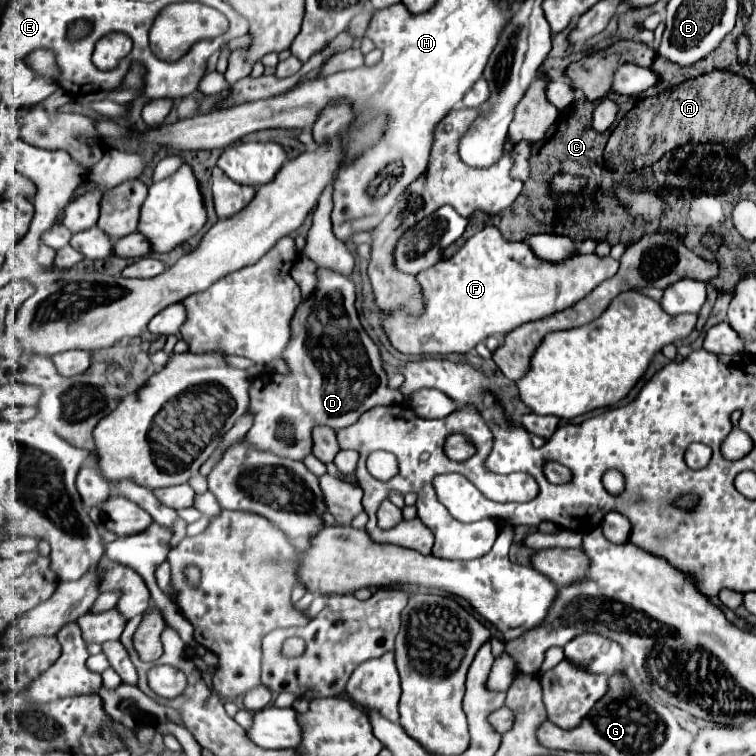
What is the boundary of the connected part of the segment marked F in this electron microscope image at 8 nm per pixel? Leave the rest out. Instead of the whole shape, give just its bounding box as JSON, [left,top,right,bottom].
[384,225,618,355]

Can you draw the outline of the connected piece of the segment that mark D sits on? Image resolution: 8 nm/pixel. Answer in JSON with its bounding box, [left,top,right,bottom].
[244,269,404,461]

